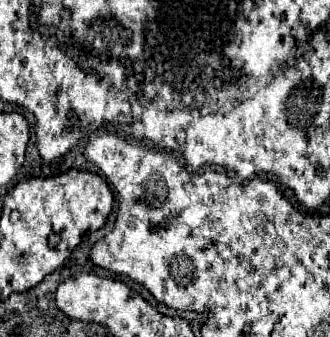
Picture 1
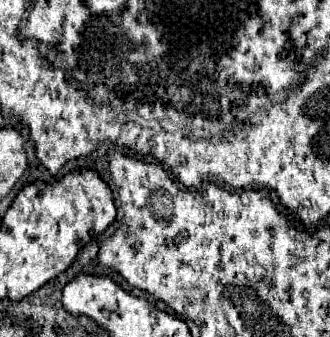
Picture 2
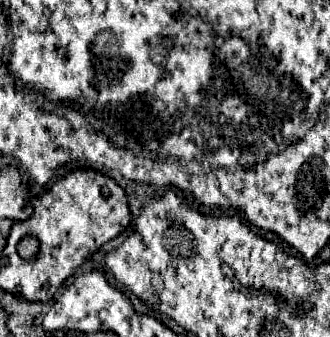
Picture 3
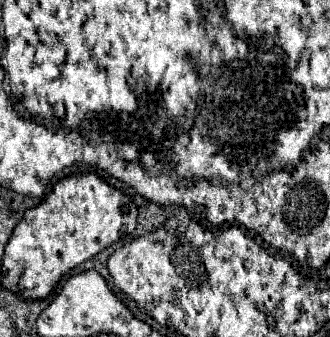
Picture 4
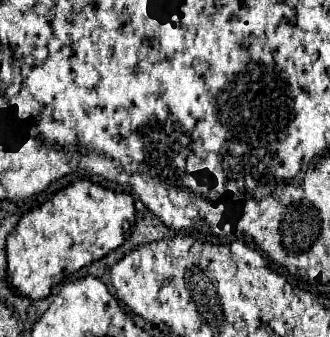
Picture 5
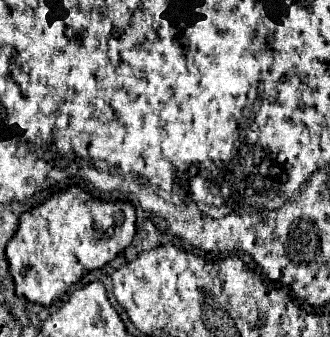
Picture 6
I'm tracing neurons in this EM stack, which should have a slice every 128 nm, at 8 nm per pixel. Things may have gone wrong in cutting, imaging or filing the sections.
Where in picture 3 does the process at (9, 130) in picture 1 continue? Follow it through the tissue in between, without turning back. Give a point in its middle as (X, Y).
(8, 199)

